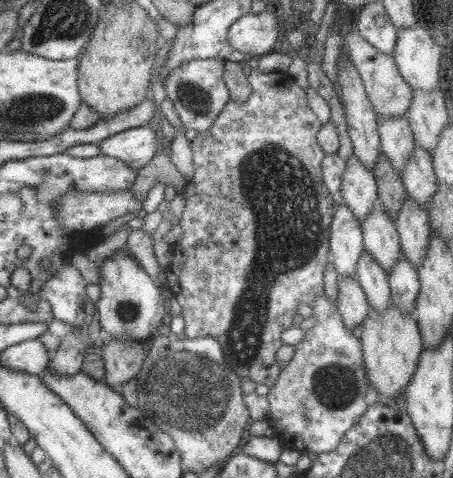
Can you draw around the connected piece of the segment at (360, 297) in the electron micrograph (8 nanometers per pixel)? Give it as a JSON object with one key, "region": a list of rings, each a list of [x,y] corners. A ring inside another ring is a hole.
{"region":[[[356,276],[344,277],[337,282],[338,296],[337,307],[340,317],[344,321],[346,328],[355,332],[358,324],[362,326],[364,319],[370,313],[370,303],[366,299],[366,293],[362,285],[358,283]]]}

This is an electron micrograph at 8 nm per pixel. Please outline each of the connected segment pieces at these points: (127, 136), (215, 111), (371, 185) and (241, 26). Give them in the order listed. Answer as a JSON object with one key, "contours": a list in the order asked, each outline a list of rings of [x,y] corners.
{"contours":[[[[149,126],[130,128],[114,136],[108,136],[106,140],[98,143],[98,147],[100,154],[123,160],[133,169],[139,170],[157,153],[157,134]]],[[[197,59],[183,63],[178,68],[172,68],[172,72],[168,72],[163,85],[186,130],[191,129],[198,133],[208,131],[228,104],[231,96],[223,77],[224,64],[223,59]]],[[[356,155],[345,160],[347,164],[342,177],[343,201],[352,209],[362,226],[366,215],[378,203],[377,182],[372,169],[368,169]]],[[[263,11],[262,14],[250,12],[242,16],[235,24],[232,24],[228,31],[227,42],[234,50],[257,57],[271,53],[274,49],[274,45],[278,42],[282,42],[284,38],[285,28],[283,19],[272,12]]]]}

